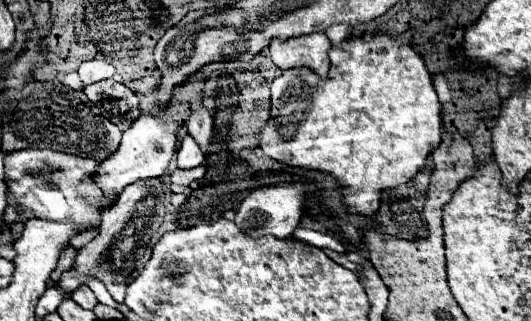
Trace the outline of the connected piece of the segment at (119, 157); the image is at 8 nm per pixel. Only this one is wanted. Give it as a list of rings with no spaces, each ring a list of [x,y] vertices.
[[[163,112],[151,116],[151,114],[141,114],[133,126],[129,130],[123,132],[123,140],[119,144],[119,150],[107,158],[105,162],[99,164],[99,168],[91,174],[95,178],[95,182],[99,184],[101,192],[105,194],[105,198],[111,200],[111,204],[119,198],[119,194],[123,192],[125,186],[139,182],[139,180],[149,180],[149,178],[161,178],[171,162],[171,158],[177,152],[177,124],[165,124],[163,122]]]

